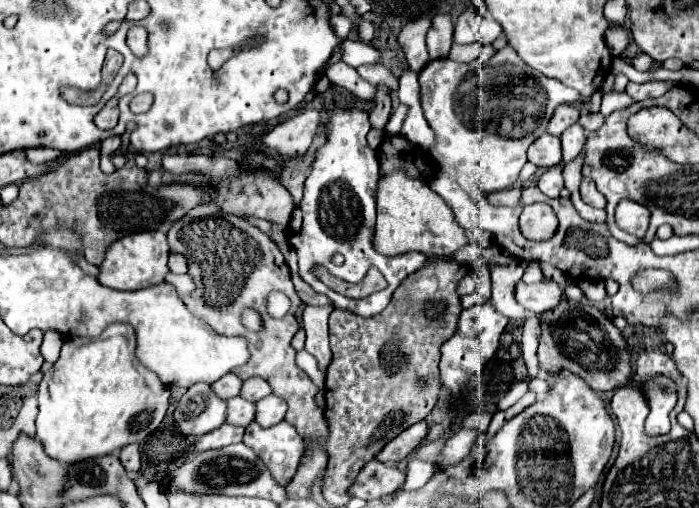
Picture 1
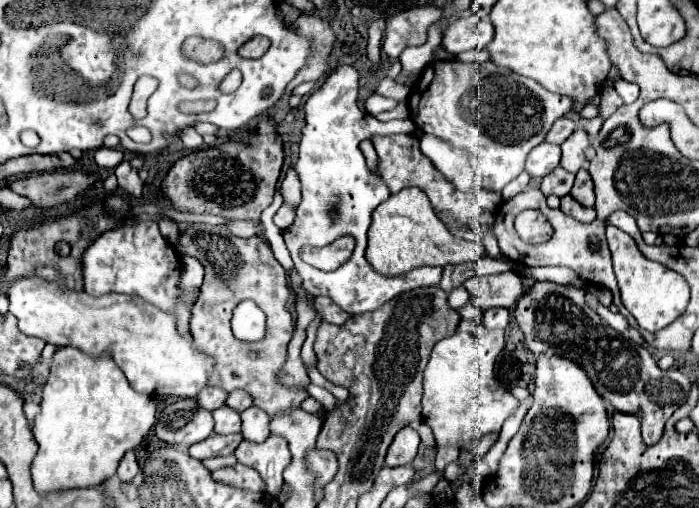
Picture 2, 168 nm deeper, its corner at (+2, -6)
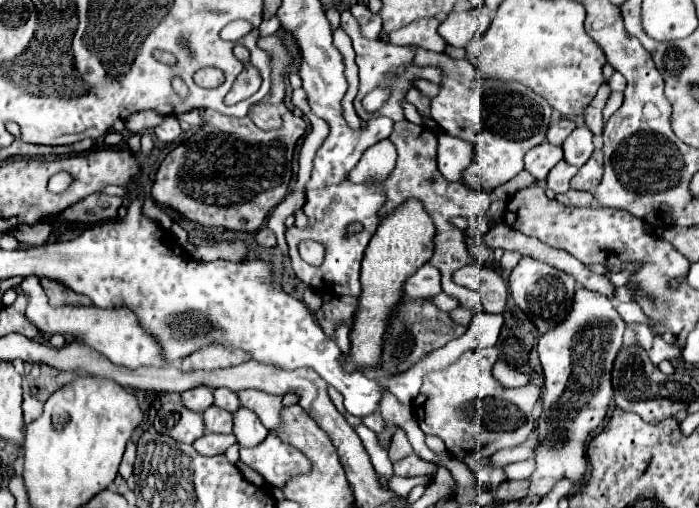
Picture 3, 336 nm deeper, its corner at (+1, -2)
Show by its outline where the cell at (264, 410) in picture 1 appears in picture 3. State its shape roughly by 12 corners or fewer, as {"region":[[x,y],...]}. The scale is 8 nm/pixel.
{"region":[[245,407],[233,413],[239,445],[255,447],[269,435]]}

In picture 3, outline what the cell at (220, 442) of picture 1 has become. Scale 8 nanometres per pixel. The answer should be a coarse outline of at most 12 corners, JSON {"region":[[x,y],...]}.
{"region":[[205,433],[193,447],[201,455],[225,453],[237,437]]}

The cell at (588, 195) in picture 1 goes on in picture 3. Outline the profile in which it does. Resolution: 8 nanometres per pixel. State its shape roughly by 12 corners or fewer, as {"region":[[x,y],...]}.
{"region":[[593,157],[571,179],[571,189],[593,191],[603,167]]}

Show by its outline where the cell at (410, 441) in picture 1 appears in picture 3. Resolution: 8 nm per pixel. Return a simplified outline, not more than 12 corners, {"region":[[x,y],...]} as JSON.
{"region":[[395,429],[389,459],[409,457],[413,447],[403,429]]}

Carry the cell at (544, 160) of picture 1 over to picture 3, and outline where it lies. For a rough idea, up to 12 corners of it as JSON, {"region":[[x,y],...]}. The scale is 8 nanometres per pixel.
{"region":[[541,143],[527,151],[525,169],[543,181],[559,161],[563,149]]}

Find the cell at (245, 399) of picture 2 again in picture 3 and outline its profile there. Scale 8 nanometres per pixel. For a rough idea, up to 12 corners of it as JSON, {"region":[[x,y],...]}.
{"region":[[225,387],[215,391],[215,405],[235,413],[239,395]]}

